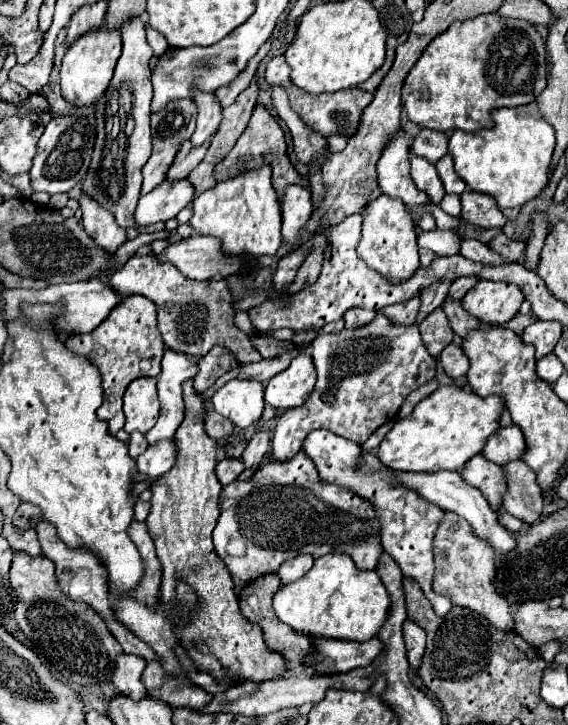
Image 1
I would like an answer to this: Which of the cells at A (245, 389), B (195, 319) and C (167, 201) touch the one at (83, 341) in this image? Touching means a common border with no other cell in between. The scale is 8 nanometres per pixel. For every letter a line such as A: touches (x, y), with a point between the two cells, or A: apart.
A: apart
B: touches (156, 314)
C: apart

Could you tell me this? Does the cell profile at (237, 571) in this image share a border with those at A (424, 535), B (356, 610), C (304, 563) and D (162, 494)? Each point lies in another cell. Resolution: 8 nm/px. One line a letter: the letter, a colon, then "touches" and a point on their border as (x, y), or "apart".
A: touches (350, 490)
B: touches (348, 556)
C: touches (294, 557)
D: touches (213, 542)

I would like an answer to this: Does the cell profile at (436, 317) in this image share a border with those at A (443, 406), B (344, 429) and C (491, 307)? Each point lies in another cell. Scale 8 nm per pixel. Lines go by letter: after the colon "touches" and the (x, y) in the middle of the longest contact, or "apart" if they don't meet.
A: apart
B: touches (424, 343)
C: apart

